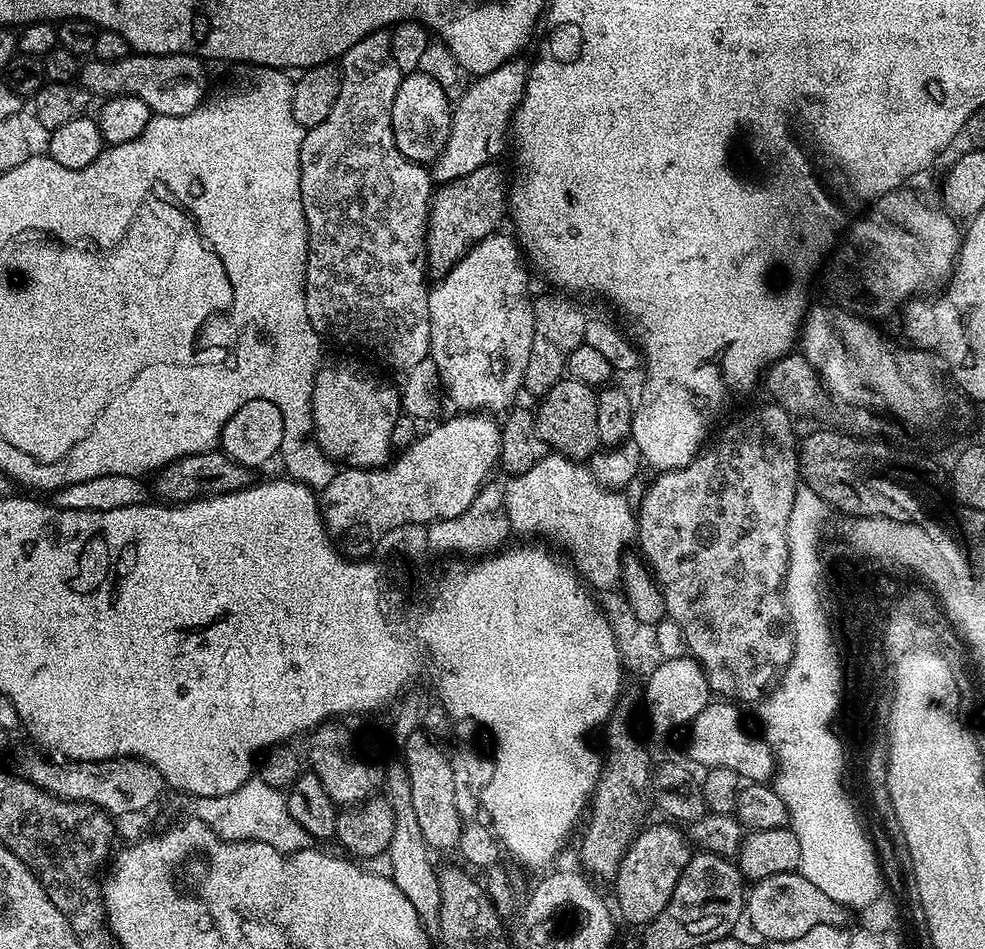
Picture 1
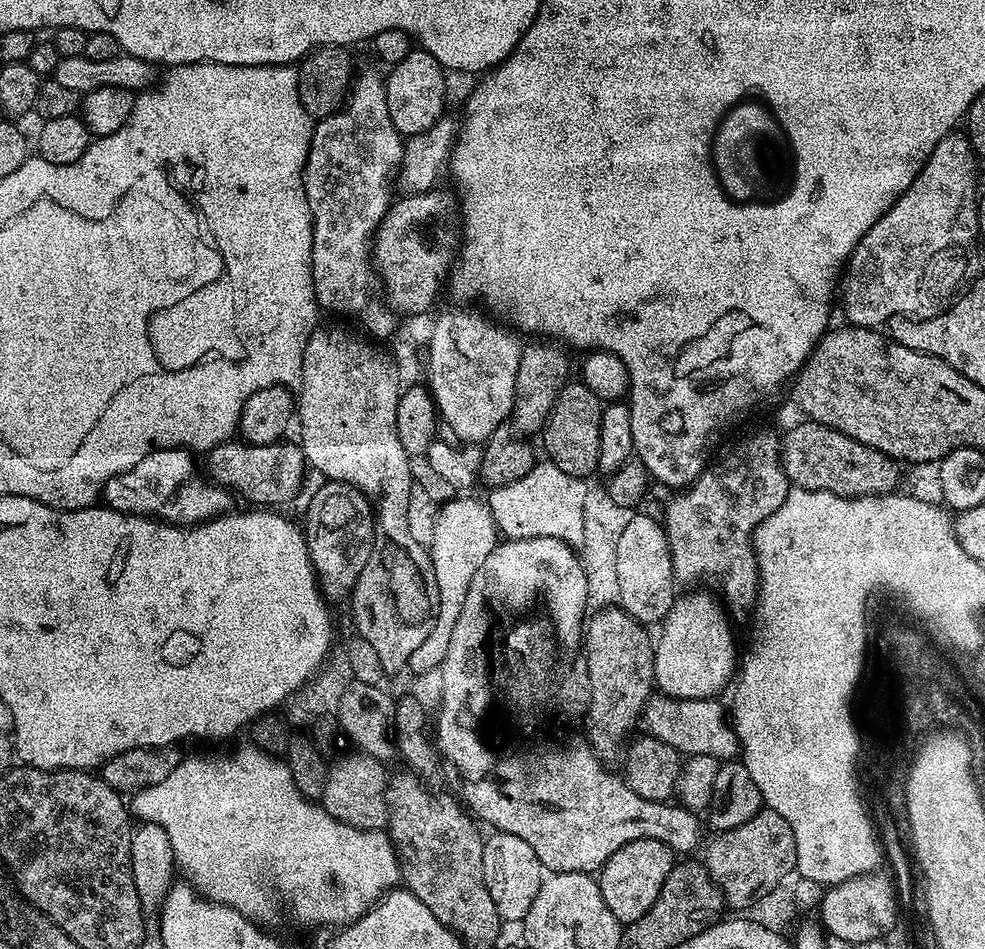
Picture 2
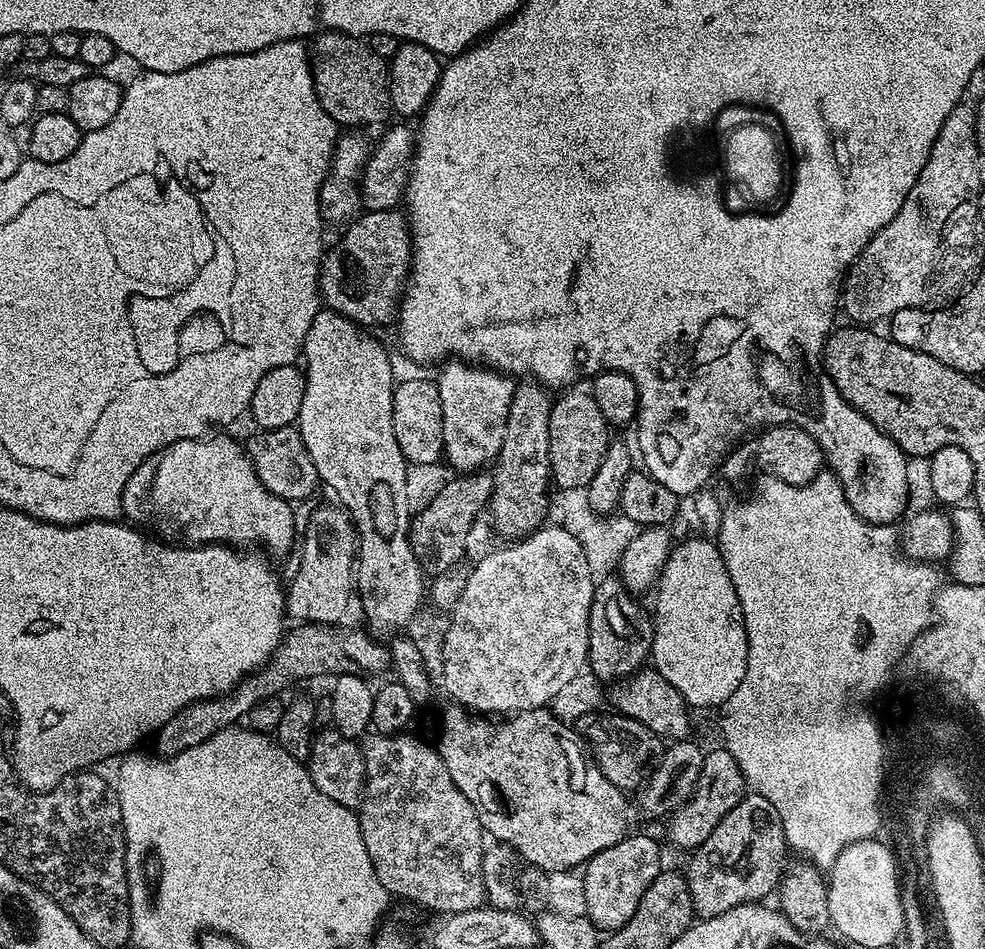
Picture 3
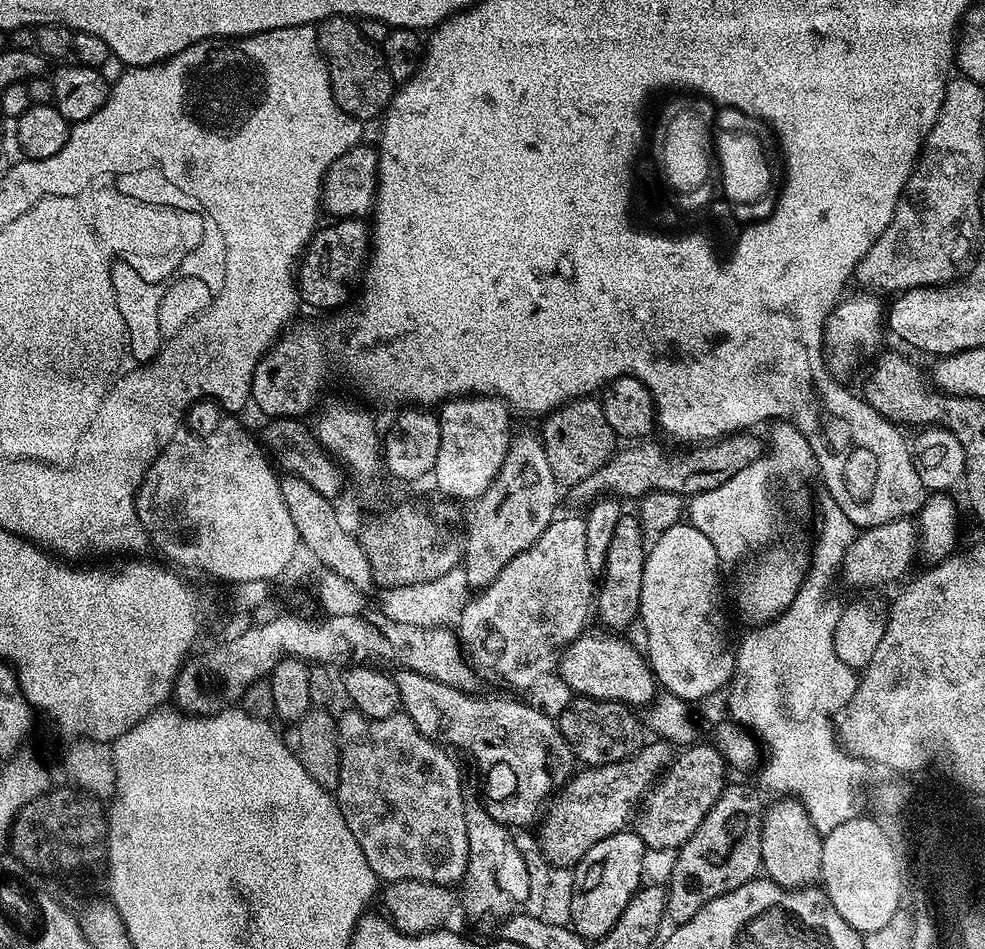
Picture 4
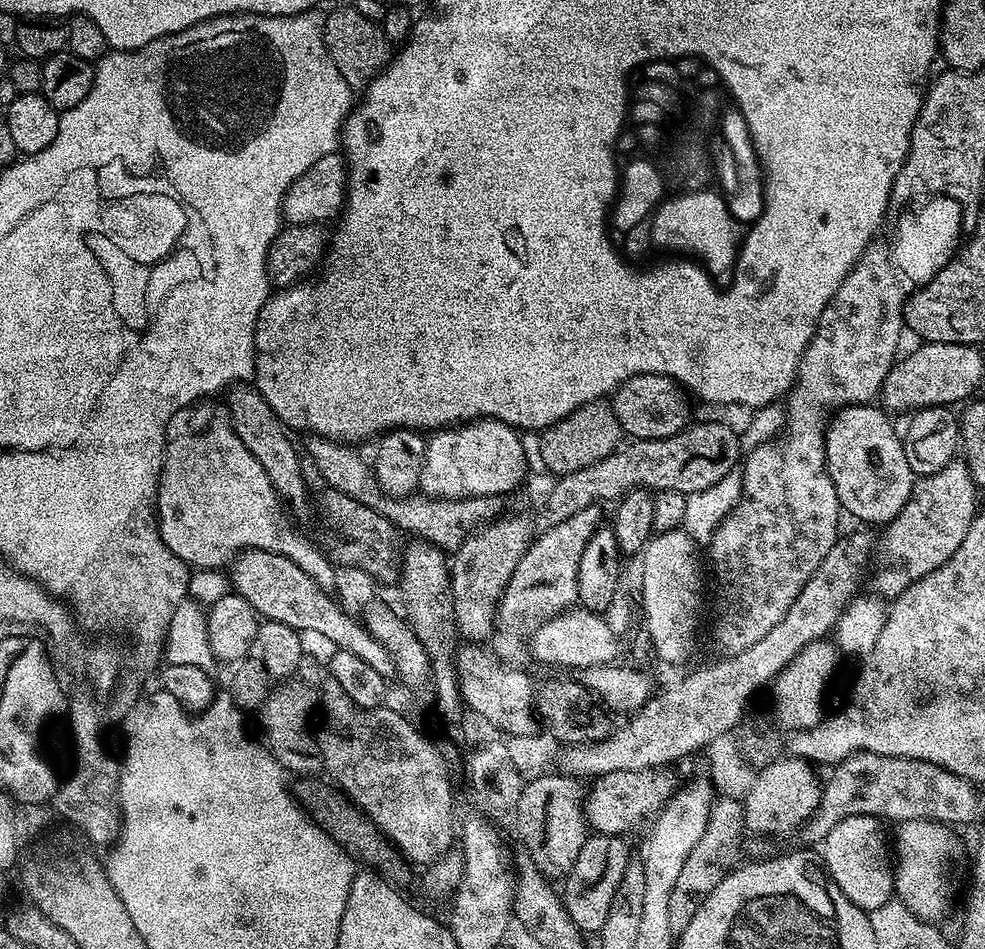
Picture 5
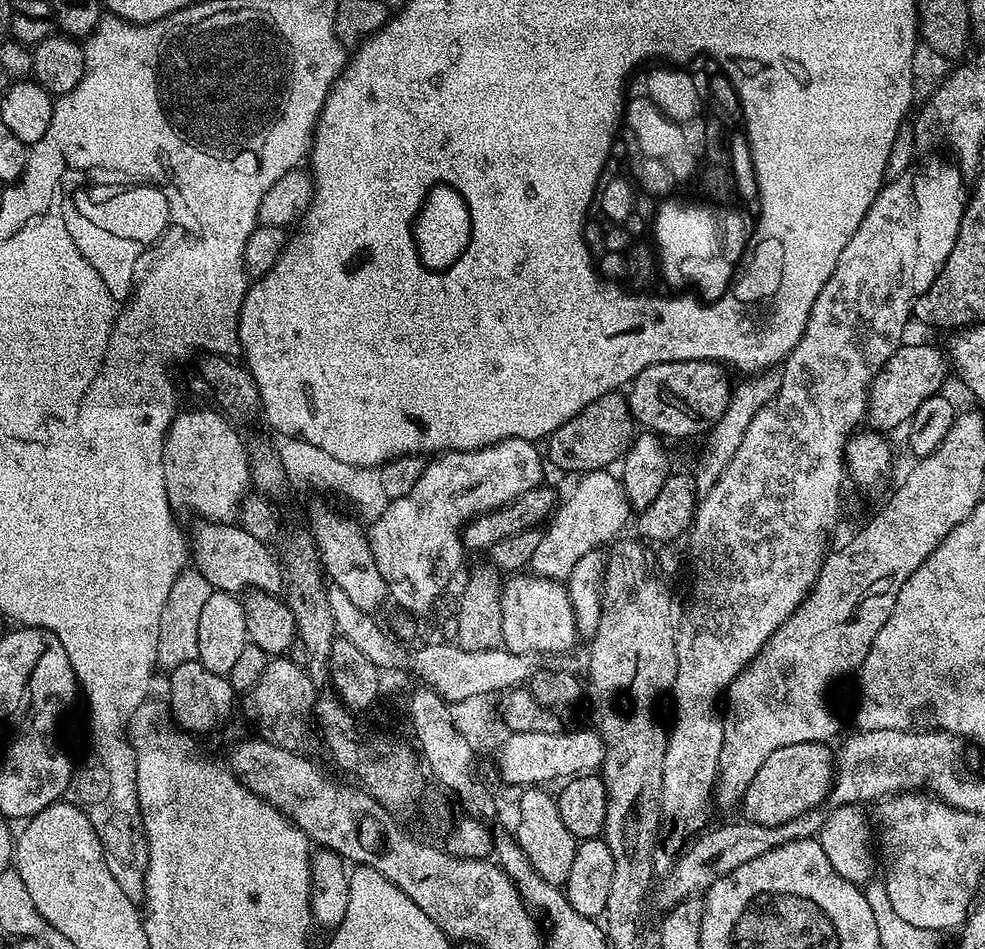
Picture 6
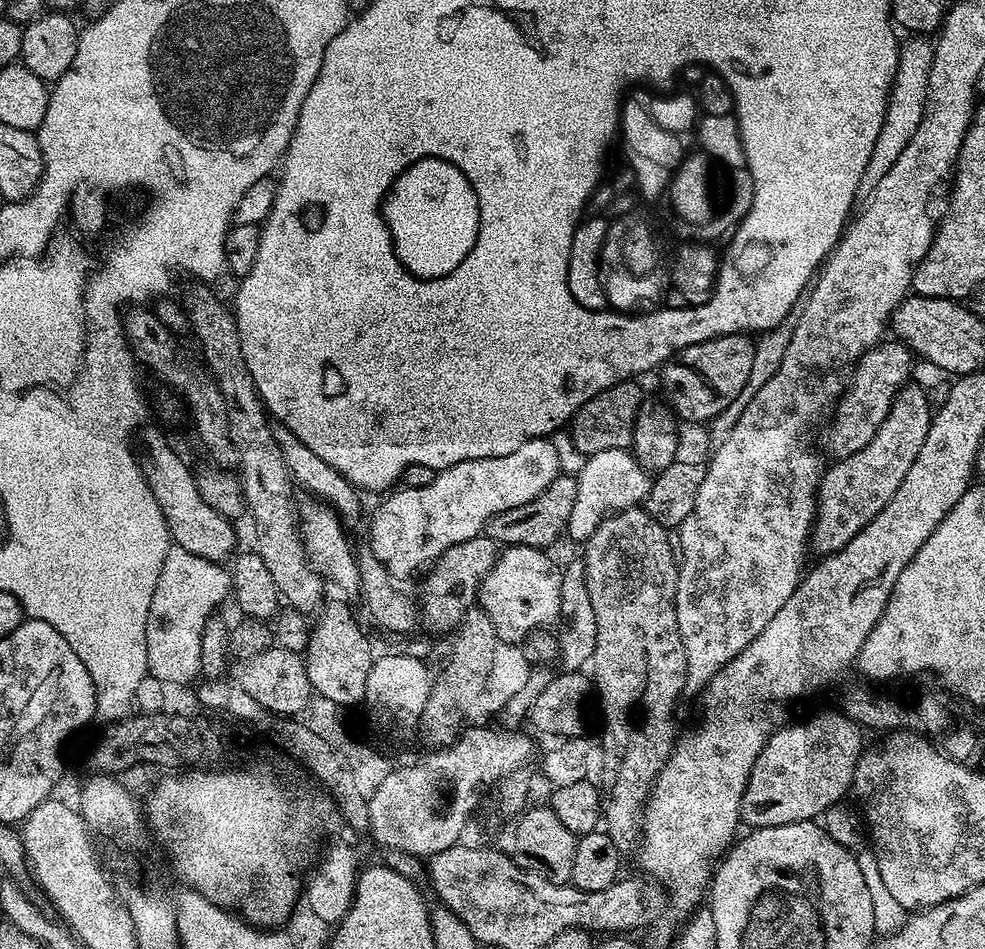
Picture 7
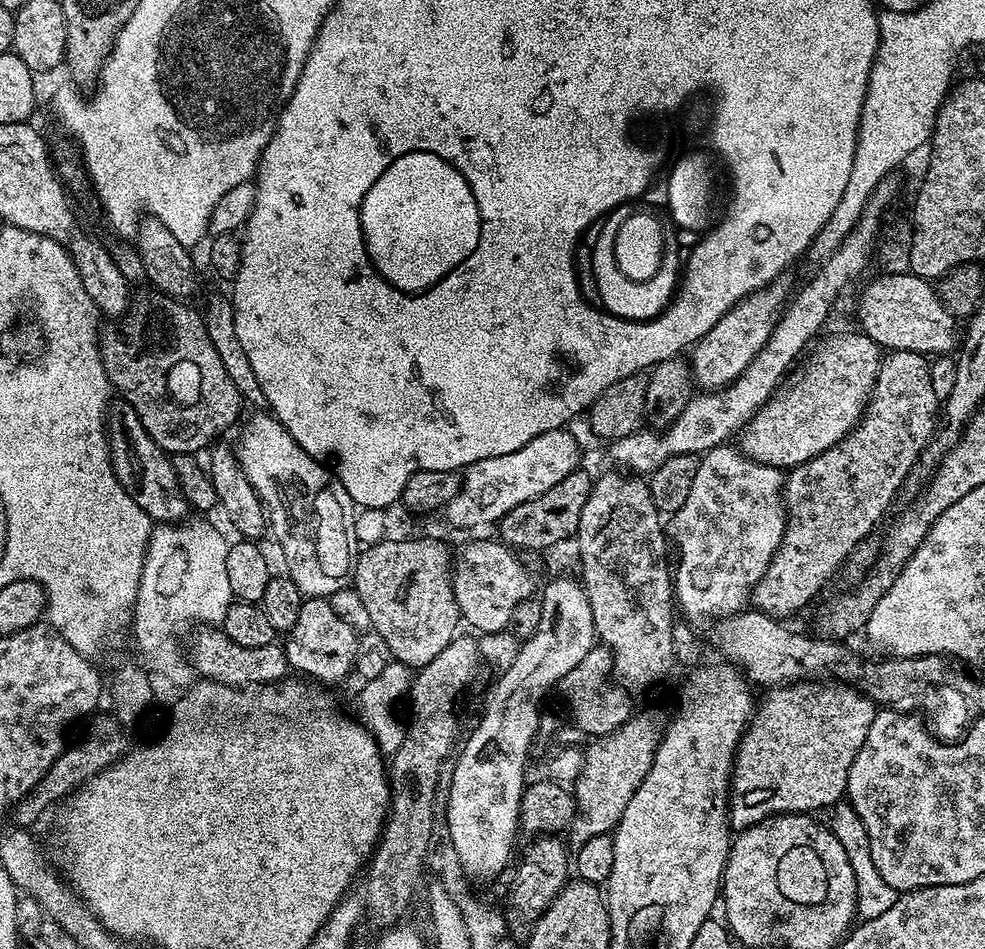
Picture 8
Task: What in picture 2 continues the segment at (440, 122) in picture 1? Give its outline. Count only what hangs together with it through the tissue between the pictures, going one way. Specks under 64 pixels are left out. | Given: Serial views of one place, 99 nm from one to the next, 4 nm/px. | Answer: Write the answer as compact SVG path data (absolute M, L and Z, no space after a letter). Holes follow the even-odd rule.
M413 50L402 58L402 62L391 65L387 73L384 89L386 90L386 106L390 110L390 122L399 130L401 137L411 138L430 130L440 117L445 115L444 95L448 92L448 84L444 81L446 69L423 50Z

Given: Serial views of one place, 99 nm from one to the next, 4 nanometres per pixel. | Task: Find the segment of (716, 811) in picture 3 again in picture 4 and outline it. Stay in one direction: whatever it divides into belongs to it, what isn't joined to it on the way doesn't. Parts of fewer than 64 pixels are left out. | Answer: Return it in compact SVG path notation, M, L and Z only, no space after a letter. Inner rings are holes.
M697 742L685 747L678 758L673 759L659 783L649 791L635 817L634 830L644 840L645 849L652 851L653 848L656 852L664 852L667 848L679 850L696 833L698 826L702 826L706 814L710 814L714 802L718 802L724 793L727 772L730 768L724 756L711 743Z

